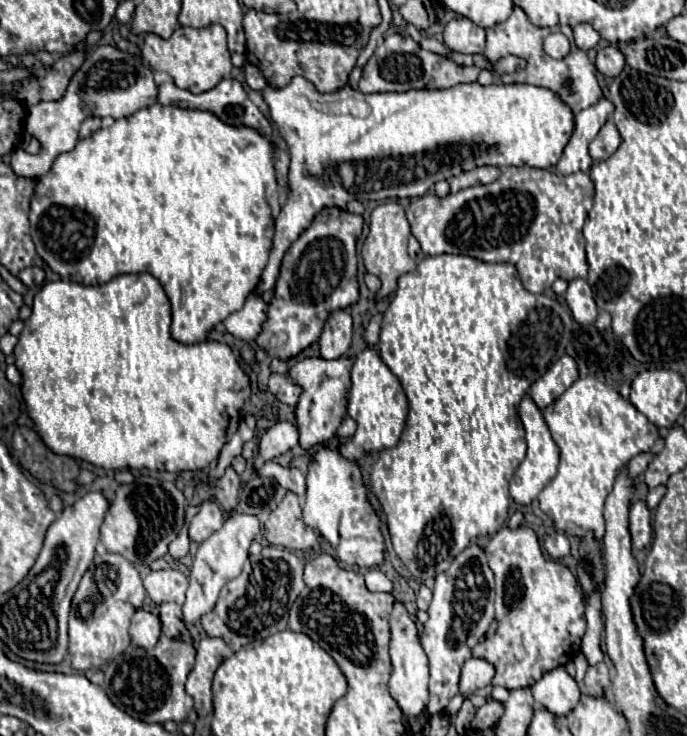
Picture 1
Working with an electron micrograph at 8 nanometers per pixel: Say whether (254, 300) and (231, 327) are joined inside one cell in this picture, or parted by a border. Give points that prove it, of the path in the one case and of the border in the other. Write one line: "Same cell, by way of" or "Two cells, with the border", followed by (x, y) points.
Same cell, by way of (243, 317)

